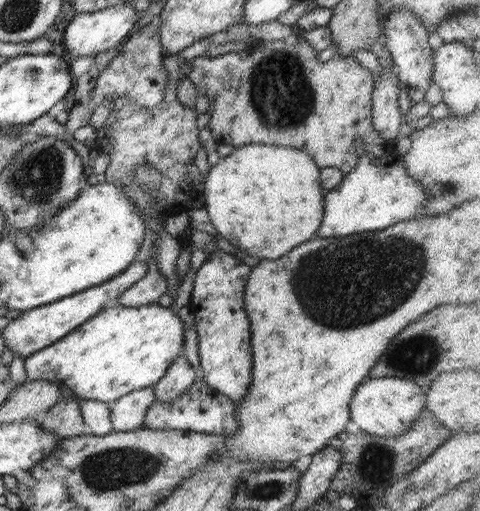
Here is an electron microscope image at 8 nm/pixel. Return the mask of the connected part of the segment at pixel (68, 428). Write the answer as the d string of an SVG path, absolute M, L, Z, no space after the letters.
M63 398L52 409L46 418L39 423L46 432L57 434L59 438L75 437L88 434L88 428L80 413L80 398Z

